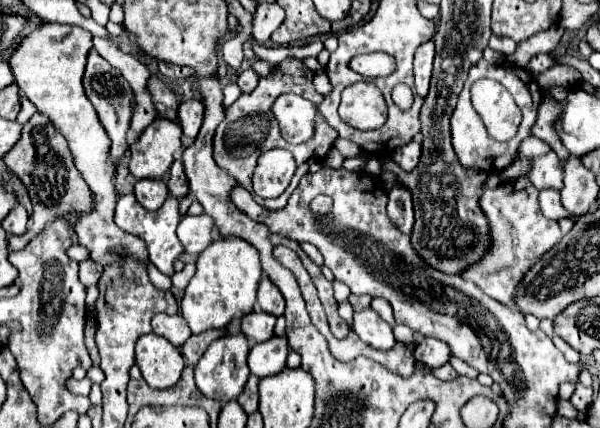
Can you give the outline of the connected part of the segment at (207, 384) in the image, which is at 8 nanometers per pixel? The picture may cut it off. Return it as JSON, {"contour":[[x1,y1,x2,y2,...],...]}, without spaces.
{"contour":[[235,334,235,336,223,336,219,340,215,340,205,354,201,356,199,364,194,368,194,379,201,390,203,396,219,400,221,404,227,404,229,400,237,398,243,388,245,382,249,378,249,368,247,368,247,354,249,354,249,344,247,338,243,334]]}

